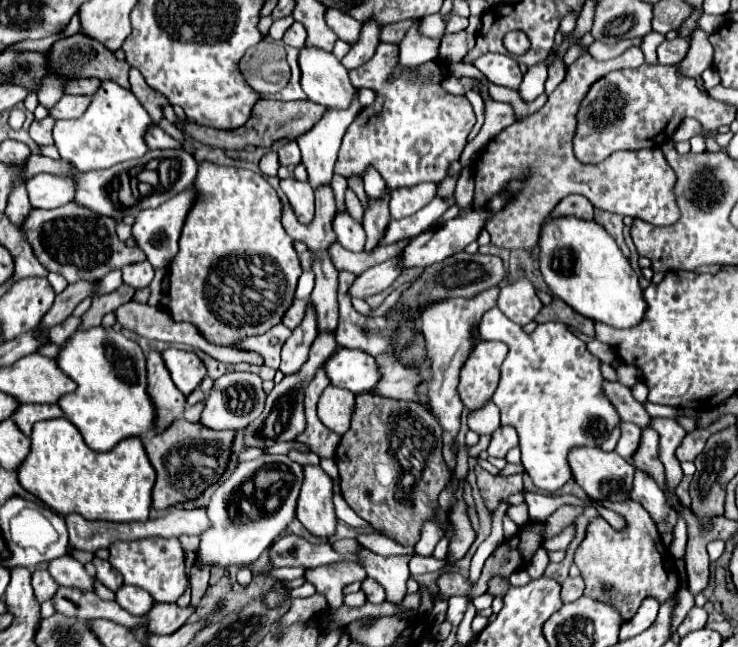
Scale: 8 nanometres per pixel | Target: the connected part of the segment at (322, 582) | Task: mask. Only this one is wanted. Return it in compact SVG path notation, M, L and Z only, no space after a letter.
M338 561L336 565L324 565L316 569L306 569L304 579L316 587L328 599L330 609L338 609L342 605L342 589L354 581L364 581L366 571L354 561Z

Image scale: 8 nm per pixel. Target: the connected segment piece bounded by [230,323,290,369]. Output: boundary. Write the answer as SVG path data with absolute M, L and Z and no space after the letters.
M280 323L280 325L274 325L268 333L262 333L256 337L244 337L244 341L238 341L236 345L230 345L230 347L238 351L254 351L264 359L268 367L278 369L280 349L288 337L290 337L290 329Z

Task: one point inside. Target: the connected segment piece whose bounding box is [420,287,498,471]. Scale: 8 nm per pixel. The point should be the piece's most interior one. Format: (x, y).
(446, 325)

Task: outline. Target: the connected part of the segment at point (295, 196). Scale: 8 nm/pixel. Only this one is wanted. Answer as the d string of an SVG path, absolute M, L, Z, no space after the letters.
M294 177L282 179L280 187L284 191L284 195L288 197L290 205L294 207L294 213L298 217L300 223L308 223L314 217L314 191L308 183L296 181Z

